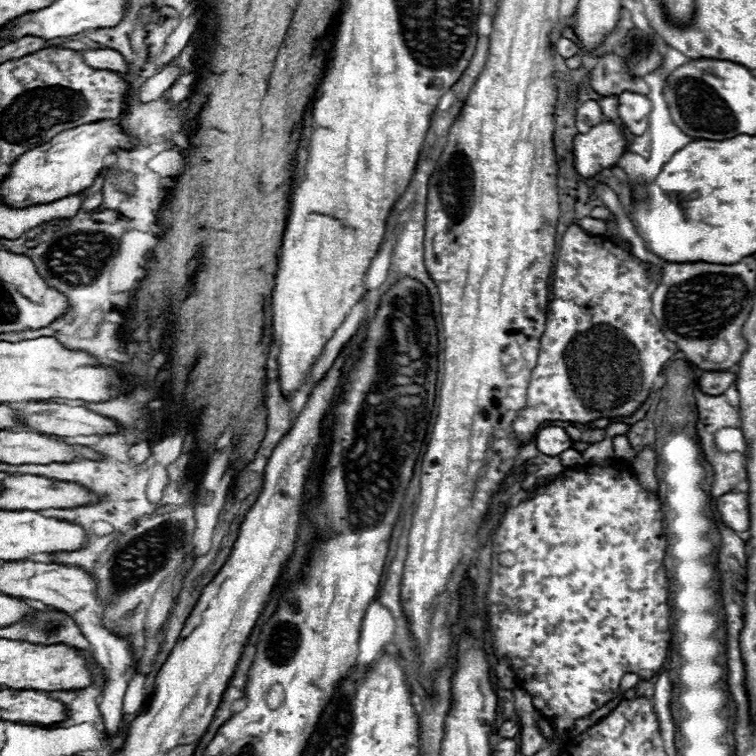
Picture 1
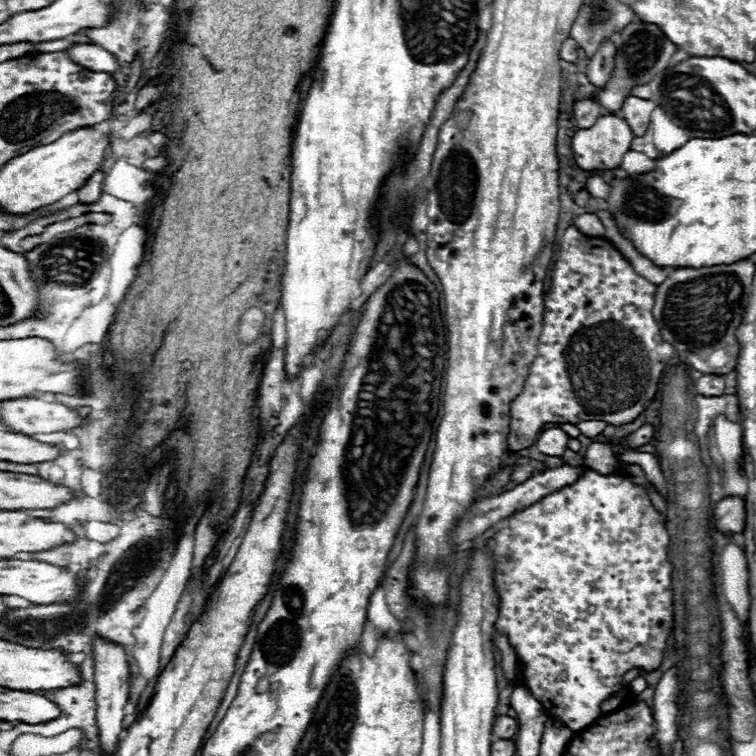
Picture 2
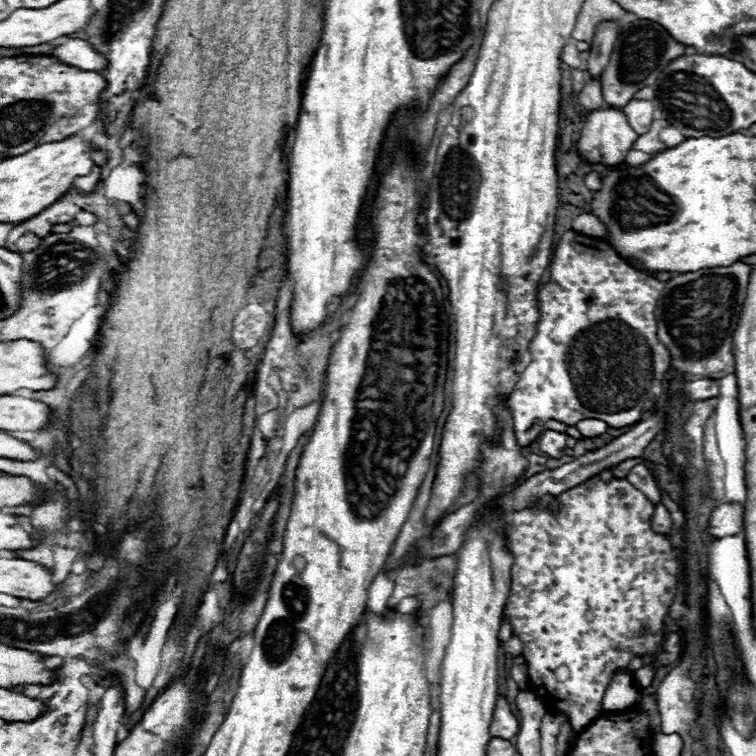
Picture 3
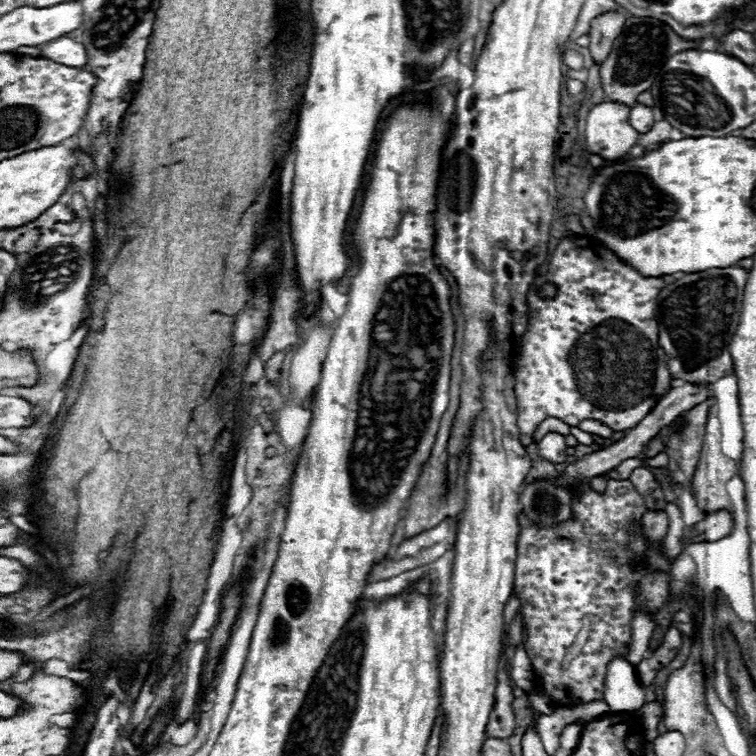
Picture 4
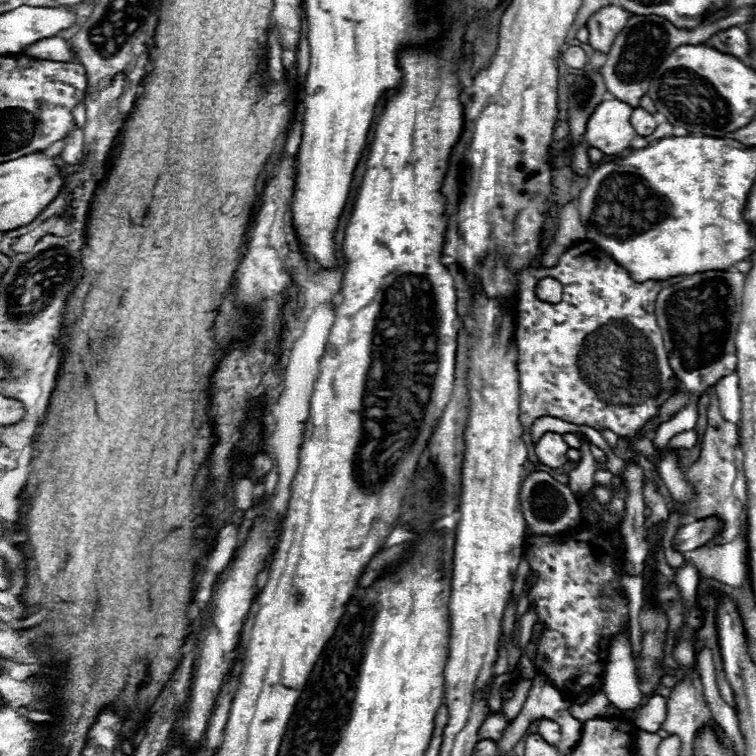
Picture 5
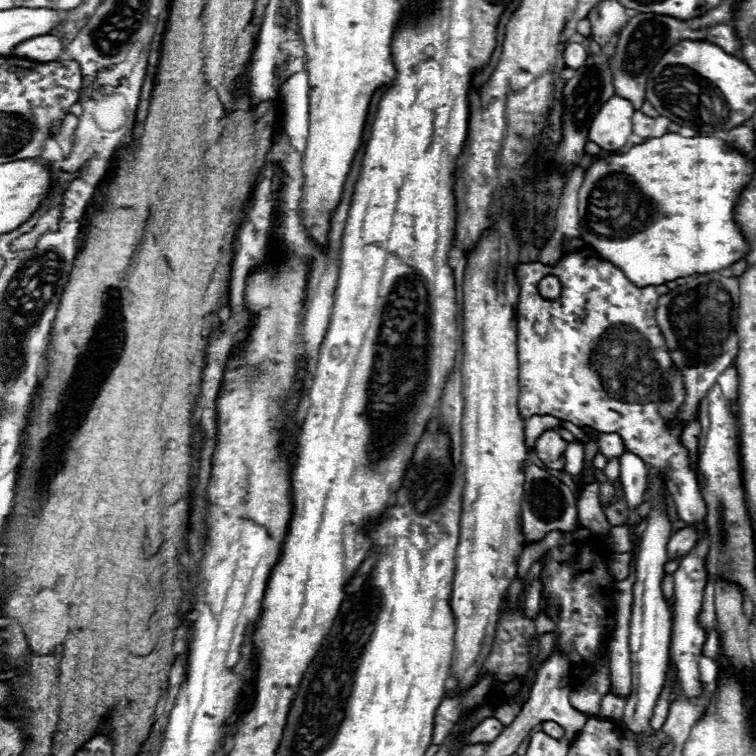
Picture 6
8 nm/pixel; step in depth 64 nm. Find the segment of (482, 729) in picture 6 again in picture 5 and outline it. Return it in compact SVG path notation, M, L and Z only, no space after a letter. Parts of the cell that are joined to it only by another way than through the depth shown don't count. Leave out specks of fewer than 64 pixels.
M492 712L492 714L486 718L486 722L482 724L482 728L480 728L480 738L500 740L508 726L510 726L510 722L504 718L502 712Z

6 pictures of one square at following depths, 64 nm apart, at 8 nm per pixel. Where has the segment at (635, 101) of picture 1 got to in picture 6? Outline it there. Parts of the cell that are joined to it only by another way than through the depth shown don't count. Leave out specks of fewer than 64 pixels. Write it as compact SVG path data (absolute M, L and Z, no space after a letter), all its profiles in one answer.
M636 110L634 116L632 116L632 132L642 136L642 138L650 138L652 130L654 130L654 118L650 118L650 116L642 114L640 110Z

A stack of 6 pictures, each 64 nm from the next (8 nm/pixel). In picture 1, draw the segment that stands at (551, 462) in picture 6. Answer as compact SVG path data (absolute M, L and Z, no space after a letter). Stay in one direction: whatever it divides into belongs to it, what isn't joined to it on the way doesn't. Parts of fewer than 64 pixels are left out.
M546 426L542 430L538 430L536 434L536 446L542 454L548 454L548 456L558 456L562 454L564 450L568 450L572 446L568 434L564 432L564 428L558 428L558 426Z

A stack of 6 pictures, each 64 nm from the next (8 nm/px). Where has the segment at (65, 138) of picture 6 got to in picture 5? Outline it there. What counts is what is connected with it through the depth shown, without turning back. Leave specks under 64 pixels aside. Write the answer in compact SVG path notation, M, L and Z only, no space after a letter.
M74 126L66 140L68 142L66 142L64 150L62 150L64 162L70 162L70 164L84 162L84 150L82 150L84 148L84 136L82 136L82 130L78 126Z

